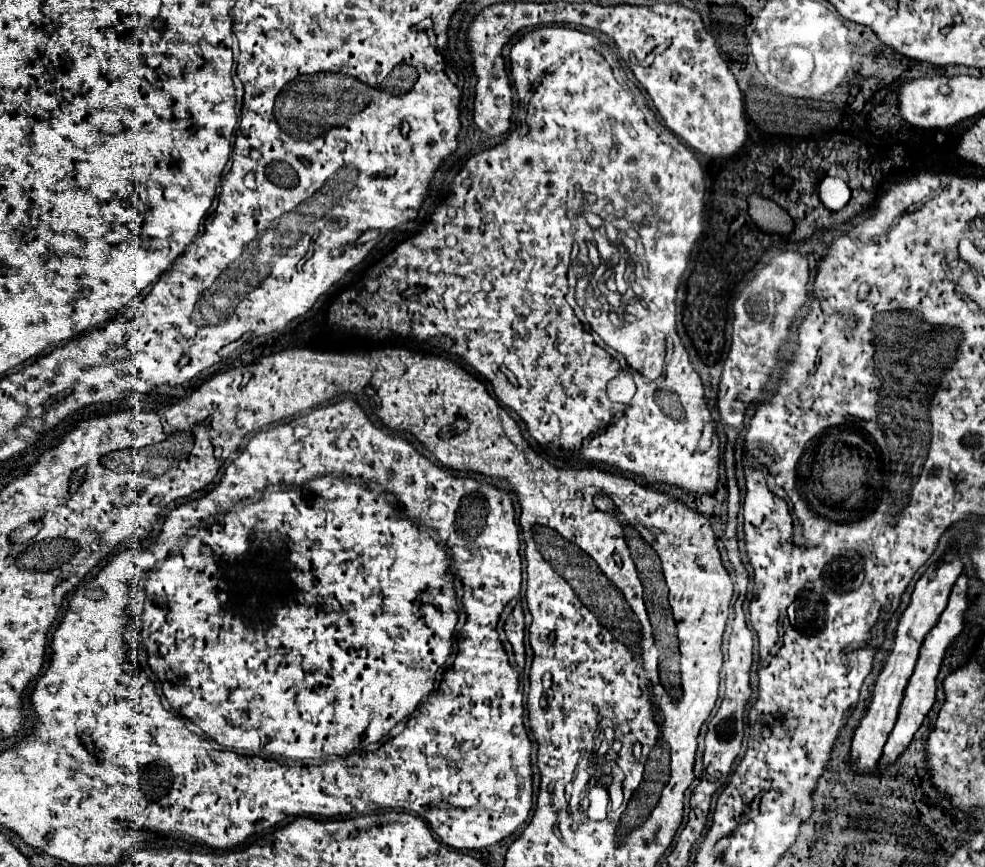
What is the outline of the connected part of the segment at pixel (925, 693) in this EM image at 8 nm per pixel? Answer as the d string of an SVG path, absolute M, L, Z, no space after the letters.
M961 576L953 590L951 590L951 596L949 596L949 604L947 608L943 610L939 622L933 626L933 630L925 636L925 642L919 650L919 660L917 660L917 666L915 666L915 672L905 688L905 696L901 700L901 706L899 706L899 716L897 716L897 724L895 728L891 730L889 734L889 740L883 748L883 758L881 758L881 766L889 766L891 762L895 762L899 758L899 754L909 746L913 734L919 730L923 718L927 716L927 712L931 710L933 702L935 702L935 678L939 674L939 666L941 666L941 660L943 660L943 654L945 650L949 648L949 644L961 634L963 630L963 616L965 616L965 610L967 610L967 576Z

